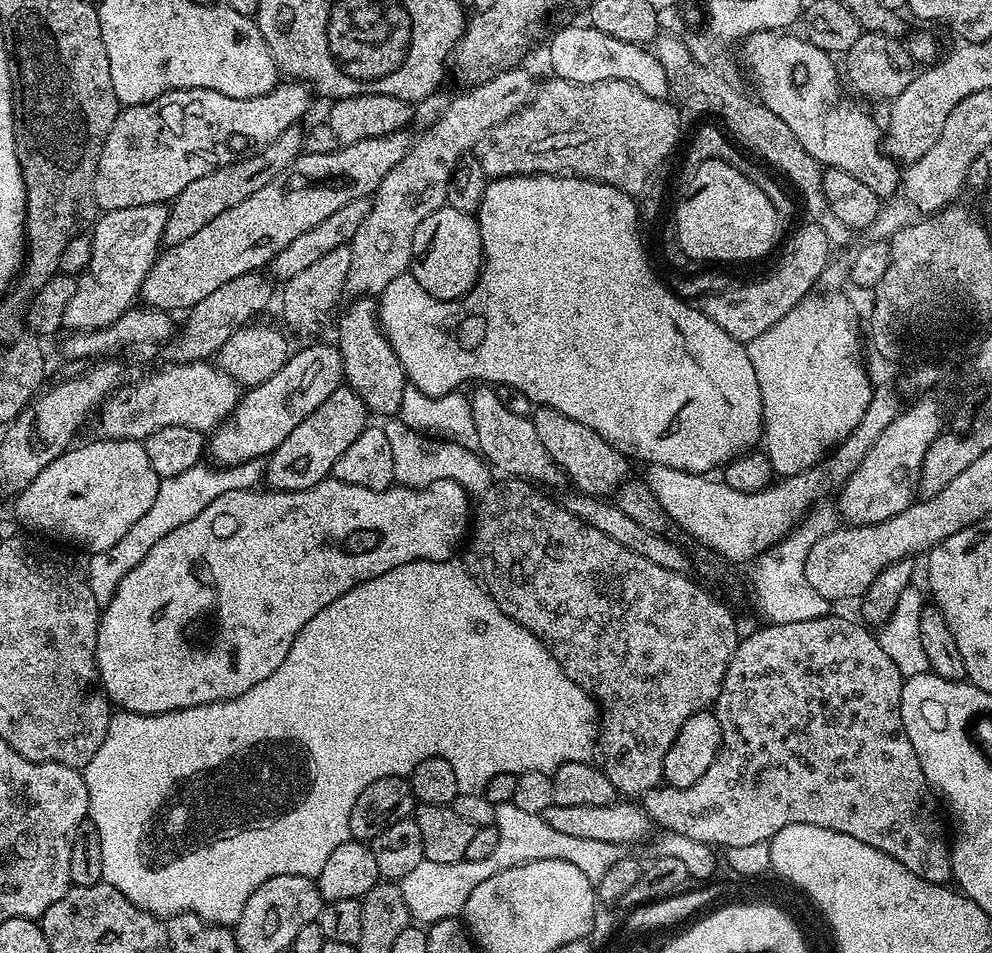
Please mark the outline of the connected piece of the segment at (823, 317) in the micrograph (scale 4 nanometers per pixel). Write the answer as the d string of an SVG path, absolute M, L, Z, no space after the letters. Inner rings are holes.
M810 294L806 297L802 303L798 306L794 306L794 310L790 310L790 314L786 314L786 318L782 318L782 322L774 322L774 326L770 326L770 330L766 330L766 334L758 334L758 338L754 338L751 342L746 345L748 353L750 354L750 363L754 365L754 375L758 377L758 390L762 390L762 414L764 415L764 435L762 437L762 448L763 451L768 453L768 461L772 467L773 473L777 477L783 478L786 476L797 476L799 472L805 472L807 468L813 468L819 460L823 460L837 444L841 444L842 441L849 436L849 434L856 429L858 424L862 422L862 416L866 414L866 408L870 406L870 398L872 397L874 391L874 384L872 385L872 380L868 377L868 372L855 360L855 356L860 352L860 320L856 317L856 308L847 300L843 294L822 294L824 296L818 297L817 294Z

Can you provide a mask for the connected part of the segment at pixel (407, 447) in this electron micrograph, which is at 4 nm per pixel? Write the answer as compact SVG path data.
M392 418L383 425L386 439L390 441L390 450L394 454L395 483L406 488L425 488L436 480L457 480L458 483L468 486L471 480L483 485L483 472L486 461L471 448L463 448L449 440L438 440L416 432L406 426L403 419Z

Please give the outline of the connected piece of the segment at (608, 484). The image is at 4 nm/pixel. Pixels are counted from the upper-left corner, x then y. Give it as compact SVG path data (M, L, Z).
M537 407L532 412L530 419L534 430L538 430L538 438L542 442L542 446L546 446L546 450L550 450L550 458L554 458L556 465L564 472L565 477L570 481L571 486L577 493L584 493L599 498L608 498L615 493L616 489L629 479L630 461L618 450L614 450L610 446L610 442L606 442L606 438L602 438L602 434L598 434L594 430L590 430L590 426L582 426L582 422L574 422L574 418L566 418L566 414L562 414L553 408Z

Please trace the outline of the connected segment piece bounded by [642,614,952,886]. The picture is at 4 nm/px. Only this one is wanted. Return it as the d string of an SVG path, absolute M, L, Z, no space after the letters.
M829 614L810 621L788 622L785 625L765 623L764 628L741 639L730 658L730 666L726 666L722 690L714 705L722 738L716 760L710 762L710 770L706 770L706 774L702 774L702 778L698 778L694 786L657 786L645 792L642 797L642 807L657 829L674 834L686 834L686 838L694 838L694 842L706 842L717 849L725 850L754 843L769 843L772 836L778 834L778 830L786 830L786 826L822 826L826 830L850 834L850 838L858 838L858 842L866 842L866 846L874 846L874 850L890 854L890 858L902 862L902 866L906 866L910 874L918 874L918 878L934 886L944 886L952 880L950 836L949 833L948 836L944 833L944 824L940 821L939 810L936 809L937 797L930 794L928 779L926 774L922 774L918 754L914 754L914 746L910 746L910 738L902 726L900 703L905 677L901 676L898 666L890 662L890 657L886 655L886 650L882 650L879 639L873 633L871 636L867 632L869 629L857 620L847 620L844 616Z

